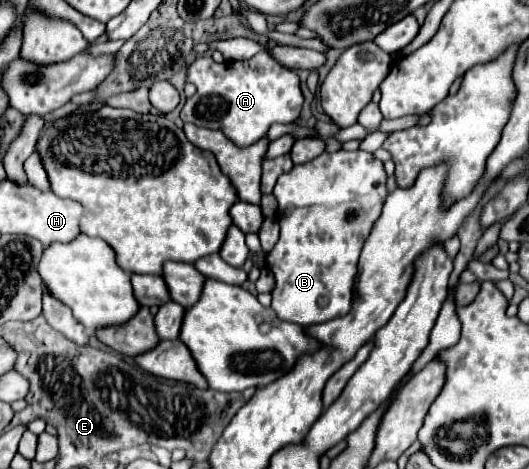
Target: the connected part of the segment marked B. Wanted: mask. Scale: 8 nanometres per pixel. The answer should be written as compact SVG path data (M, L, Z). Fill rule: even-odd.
M337 150L333 154L323 152L319 158L293 166L289 172L281 174L273 194L279 200L281 236L275 248L267 254L267 266L277 282L275 290L271 292L271 308L275 310L279 320L293 322L305 328L345 316L351 310L361 248L377 218L381 216L381 208L389 194L383 162L365 150Z

